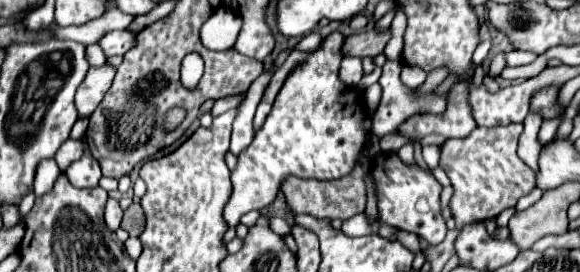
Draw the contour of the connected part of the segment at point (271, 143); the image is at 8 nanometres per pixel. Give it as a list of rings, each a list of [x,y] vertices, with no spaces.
[[[339,32],[329,34],[325,42],[311,52],[309,60],[289,74],[263,128],[237,156],[237,166],[231,172],[233,192],[223,210],[227,228],[235,228],[239,218],[249,210],[269,206],[275,200],[283,178],[291,174],[299,178],[333,180],[343,178],[353,170],[357,154],[367,146],[369,134],[363,130],[363,92],[343,86],[337,78],[341,42],[343,36]]]

